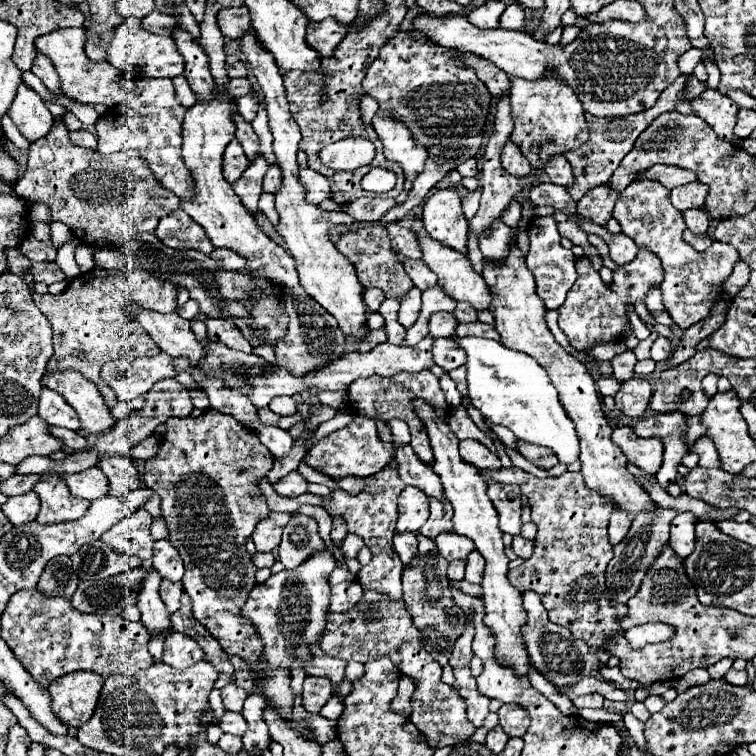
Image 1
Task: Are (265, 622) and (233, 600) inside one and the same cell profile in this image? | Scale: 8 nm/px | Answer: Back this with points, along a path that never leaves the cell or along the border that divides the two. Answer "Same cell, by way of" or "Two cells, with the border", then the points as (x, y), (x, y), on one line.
Two cells, with the border (252, 589), (242, 609), (242, 615), (252, 620), (263, 642)

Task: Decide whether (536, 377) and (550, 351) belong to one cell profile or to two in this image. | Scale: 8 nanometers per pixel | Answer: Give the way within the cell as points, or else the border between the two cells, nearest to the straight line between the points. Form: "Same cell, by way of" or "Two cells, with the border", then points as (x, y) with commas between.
Two cells, with the border (508, 347), (536, 359), (546, 370), (552, 385), (556, 388), (558, 399), (563, 407)

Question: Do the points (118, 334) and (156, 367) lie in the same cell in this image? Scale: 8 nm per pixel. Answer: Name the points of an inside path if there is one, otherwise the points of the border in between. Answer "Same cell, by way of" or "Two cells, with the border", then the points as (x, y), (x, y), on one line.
Two cells, with the border (119, 401), (116, 392), (113, 392), (113, 389), (102, 379), (102, 367), (108, 361), (120, 360), (127, 356), (152, 358), (161, 352)

